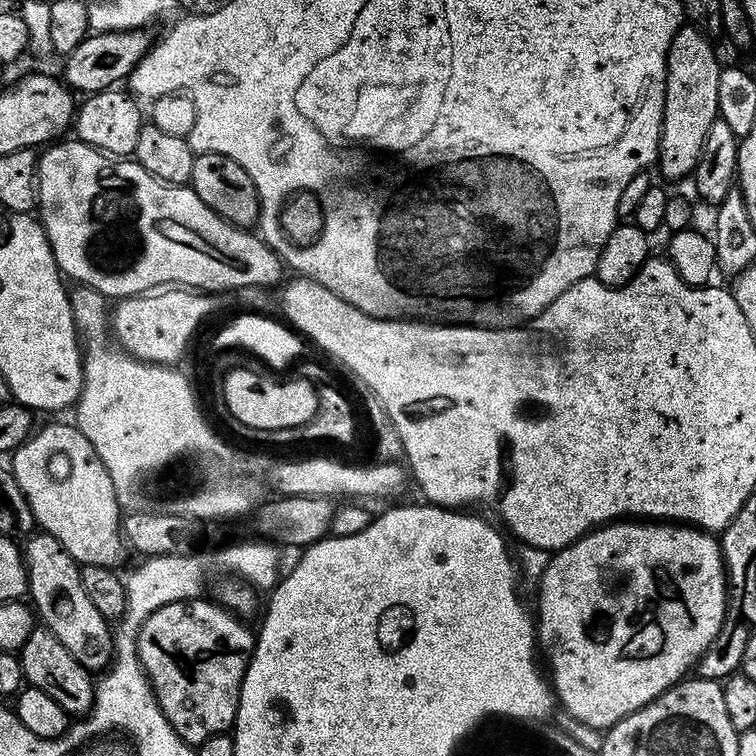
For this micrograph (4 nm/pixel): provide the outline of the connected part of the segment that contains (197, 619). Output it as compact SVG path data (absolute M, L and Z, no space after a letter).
M193 598L190 600L172 600L168 604L163 604L158 610L151 612L149 616L140 623L140 628L136 631L136 657L140 660L145 674L148 675L148 681L152 684L152 693L156 695L158 706L162 710L162 714L166 714L166 718L170 722L170 726L179 734L186 743L198 746L206 740L208 736L213 736L219 732L228 732L233 727L236 719L236 706L240 697L240 683L244 677L244 671L248 665L248 656L251 653L254 643L253 629L248 629L243 619L237 616L235 612L231 612L229 608L217 602L215 599L200 600L201 598Z

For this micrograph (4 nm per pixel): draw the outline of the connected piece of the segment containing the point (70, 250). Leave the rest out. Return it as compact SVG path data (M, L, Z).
M68 139L64 145L56 142L39 153L38 208L44 211L42 223L56 265L69 281L98 290L106 298L148 294L161 286L212 290L208 288L281 283L282 261L276 251L255 231L239 228L206 206L190 186L167 184L150 175L135 159L110 156L78 139Z

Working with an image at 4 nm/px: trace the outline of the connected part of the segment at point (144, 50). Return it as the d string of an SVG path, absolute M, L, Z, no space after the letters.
M147 27L129 28L126 31L108 31L91 33L82 43L65 57L63 79L75 91L91 94L103 92L105 88L115 87L120 80L131 75L138 62L147 56L154 43Z

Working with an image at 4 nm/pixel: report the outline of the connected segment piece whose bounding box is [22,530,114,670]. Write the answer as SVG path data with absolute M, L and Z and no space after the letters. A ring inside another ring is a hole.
M37 531L23 541L24 564L28 570L27 595L32 596L34 612L42 619L43 627L54 633L62 646L78 658L81 666L89 670L104 670L114 656L114 632L110 621L98 609L82 587L80 565L49 532ZM36 603L36 604L35 604Z

